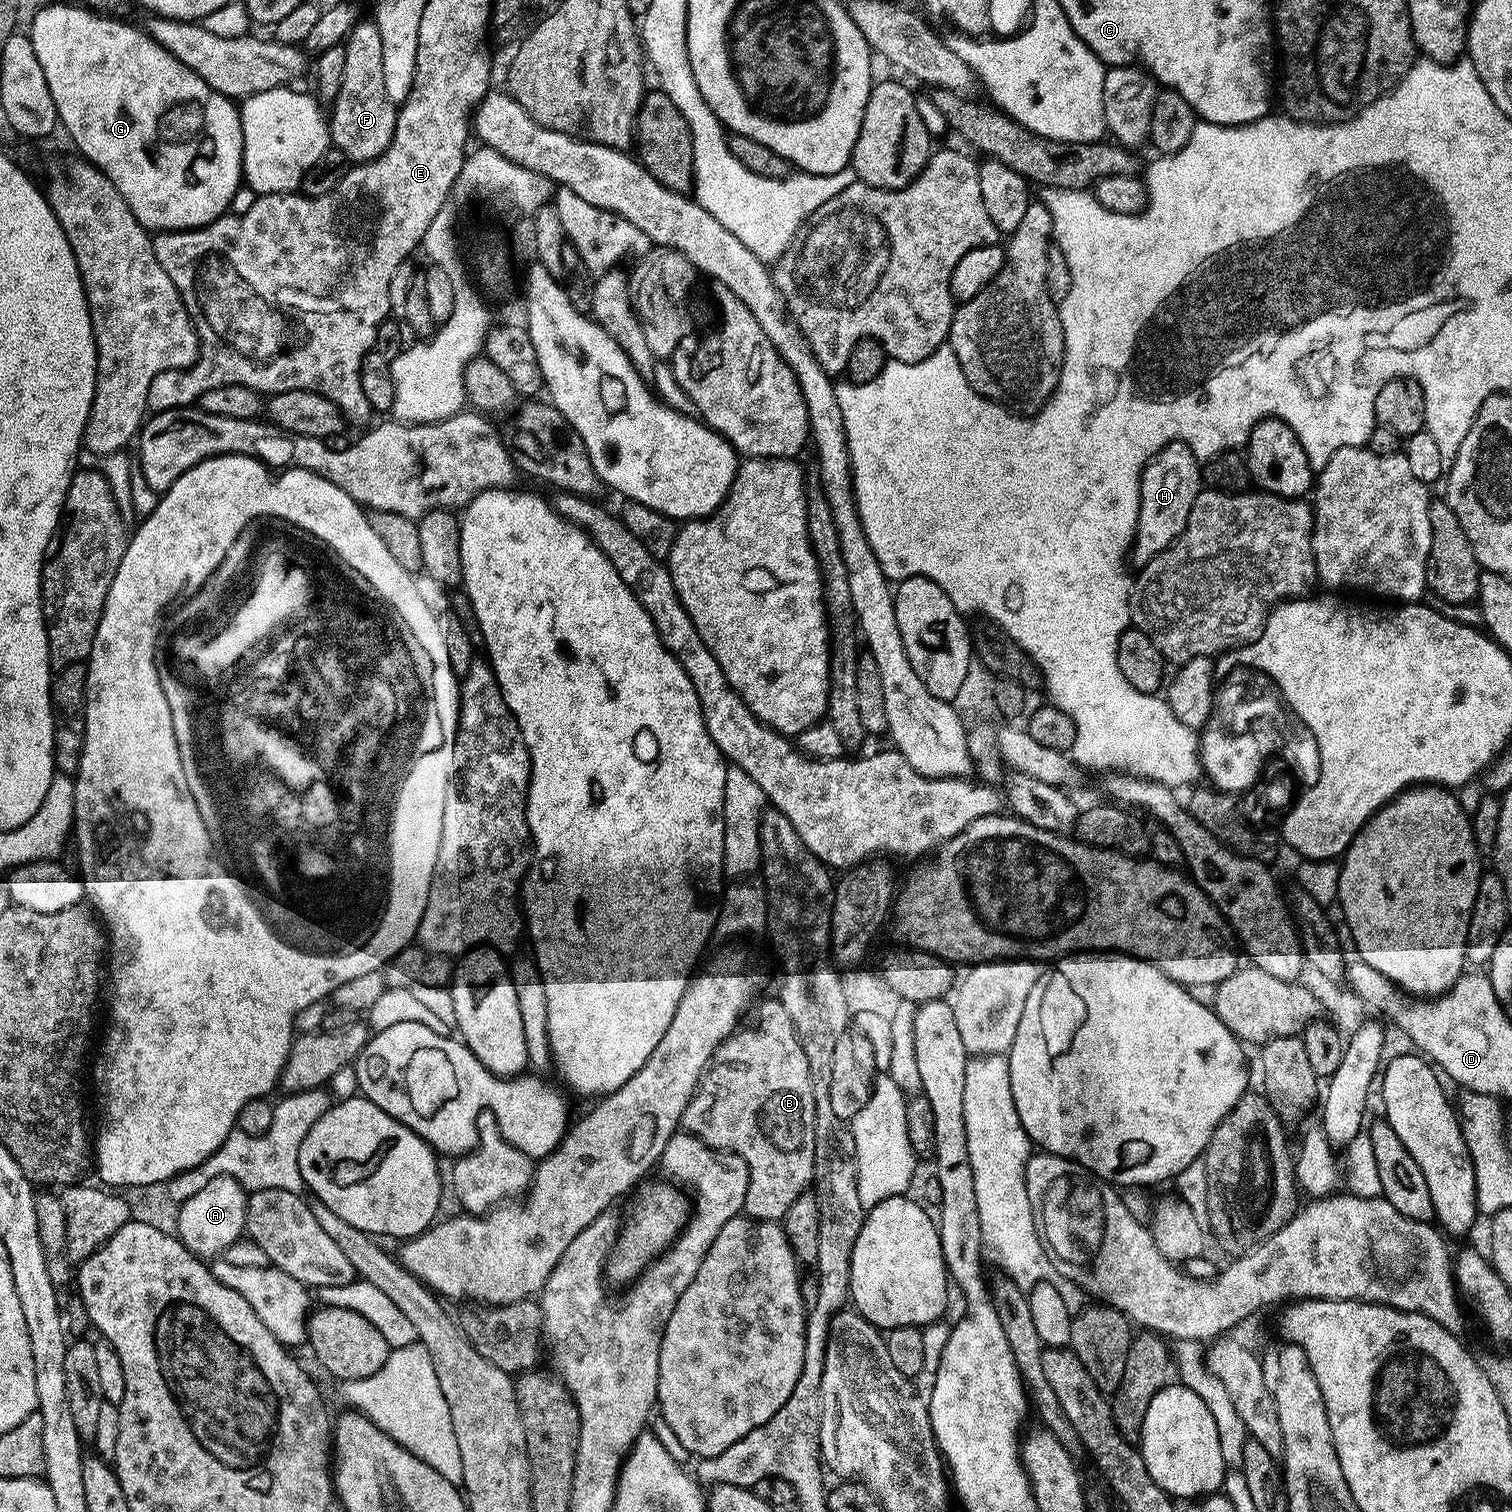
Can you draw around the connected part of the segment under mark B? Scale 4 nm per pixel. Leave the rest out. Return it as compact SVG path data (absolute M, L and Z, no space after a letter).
M779 998L762 1000L751 1013L752 1024L745 1023L737 1028L714 1050L704 1077L698 1082L691 1102L686 1106L682 1128L711 1148L737 1152L750 1170L750 1186L746 1190L743 1215L754 1220L780 1222L786 1210L790 1210L794 1198L809 1191L812 1184L816 1107L810 1066L806 1062L806 1054L802 1054L802 1046L798 1046L798 1034L794 1034L794 1022L790 1022L786 1006L782 1006Z

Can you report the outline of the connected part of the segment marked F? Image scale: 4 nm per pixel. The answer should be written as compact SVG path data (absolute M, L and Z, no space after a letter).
M364 18L352 27L343 41L346 50L346 71L342 73L342 86L330 108L330 140L335 147L348 155L349 161L363 162L378 158L390 146L396 129L397 105L386 94L384 67L382 66L382 34L378 34L375 19Z

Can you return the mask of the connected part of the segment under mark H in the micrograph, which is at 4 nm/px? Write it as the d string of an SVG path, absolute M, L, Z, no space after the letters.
M1170 440L1144 465L1140 474L1138 507L1134 517L1136 531L1130 540L1130 560L1136 566L1151 562L1182 534L1190 518L1190 506L1202 491L1201 461L1181 440Z

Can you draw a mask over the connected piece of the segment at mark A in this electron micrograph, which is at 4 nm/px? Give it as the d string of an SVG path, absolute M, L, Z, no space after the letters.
M232 1176L210 1178L202 1190L181 1203L176 1236L190 1251L201 1258L219 1257L235 1240L245 1235L246 1206L249 1193Z

